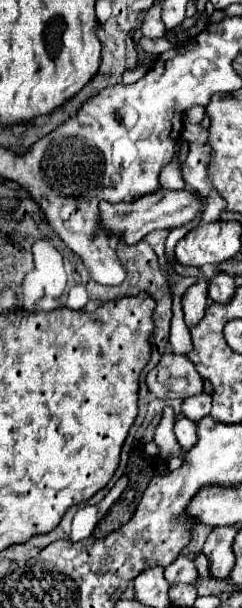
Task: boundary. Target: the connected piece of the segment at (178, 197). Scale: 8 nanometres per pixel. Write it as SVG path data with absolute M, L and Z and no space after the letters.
M162 189L156 193L142 195L140 199L132 203L112 205L112 203L100 201L98 207L100 207L100 225L104 225L102 229L108 231L110 235L118 235L122 241L126 241L126 245L136 245L140 239L144 239L154 229L174 229L184 223L190 223L200 209L200 199L186 189L180 189L180 191Z

